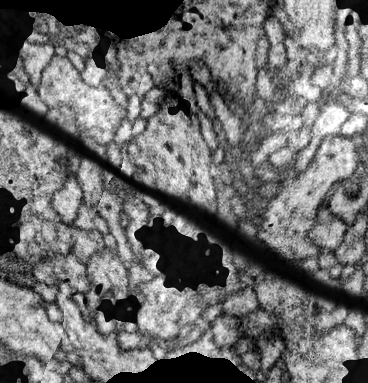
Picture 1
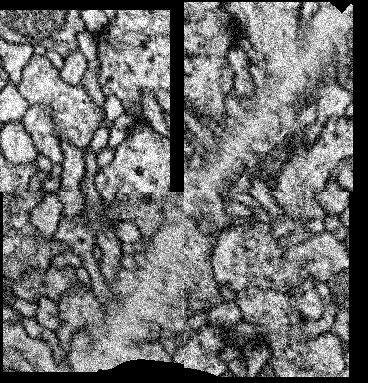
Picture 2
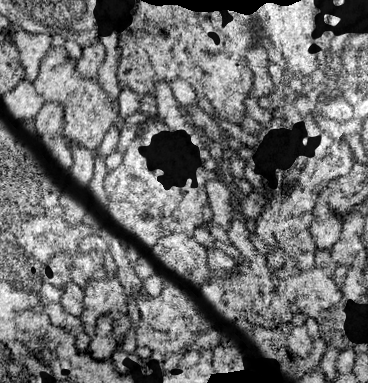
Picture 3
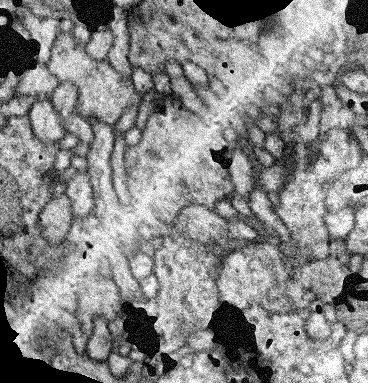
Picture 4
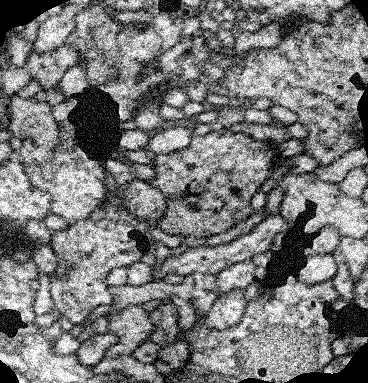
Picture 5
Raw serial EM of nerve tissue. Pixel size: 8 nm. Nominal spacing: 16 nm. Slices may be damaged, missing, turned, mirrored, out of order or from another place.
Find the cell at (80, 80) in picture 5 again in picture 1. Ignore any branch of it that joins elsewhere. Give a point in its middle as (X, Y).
(330, 235)

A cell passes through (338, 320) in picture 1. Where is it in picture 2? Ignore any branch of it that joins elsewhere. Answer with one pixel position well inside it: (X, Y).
(312, 327)

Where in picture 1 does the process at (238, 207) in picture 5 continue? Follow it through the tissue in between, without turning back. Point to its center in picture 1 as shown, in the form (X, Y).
(179, 174)

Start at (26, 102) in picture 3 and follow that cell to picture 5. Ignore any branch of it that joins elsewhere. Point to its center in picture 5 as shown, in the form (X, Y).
(357, 254)

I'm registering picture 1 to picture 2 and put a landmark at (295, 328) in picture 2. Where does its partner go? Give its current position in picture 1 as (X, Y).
(309, 320)

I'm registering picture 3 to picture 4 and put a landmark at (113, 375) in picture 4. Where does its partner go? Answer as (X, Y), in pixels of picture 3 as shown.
(116, 375)

